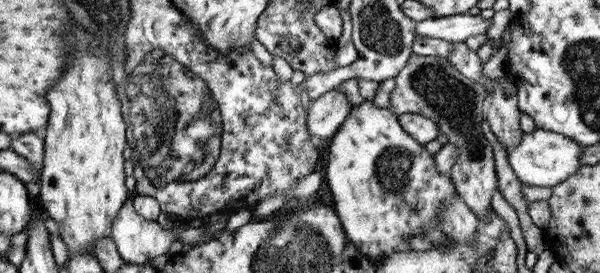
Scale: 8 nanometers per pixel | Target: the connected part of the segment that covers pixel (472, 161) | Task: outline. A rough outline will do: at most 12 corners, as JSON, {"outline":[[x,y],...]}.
{"outline":[[414,52],[389,107],[425,115],[459,151],[448,175],[486,218],[497,186],[487,94],[447,58]]}

